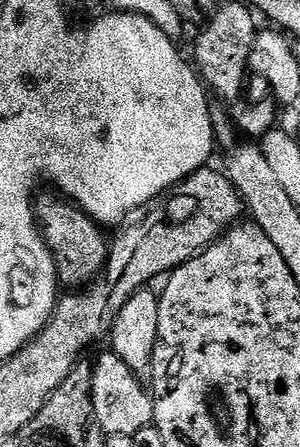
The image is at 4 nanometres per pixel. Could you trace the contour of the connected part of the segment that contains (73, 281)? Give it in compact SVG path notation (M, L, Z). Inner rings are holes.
M38 195L35 200L35 223L41 230L41 237L45 239L45 244L49 251L53 253L53 261L55 262L55 270L57 271L58 281L62 285L66 284L66 289L80 290L93 283L98 276L105 271L105 264L109 261L109 245L110 241L105 240L102 225L95 223L92 218L84 212L76 204L68 199L62 198L60 195L53 196Z

